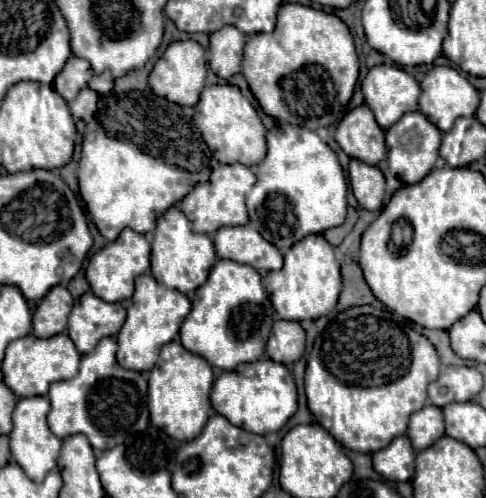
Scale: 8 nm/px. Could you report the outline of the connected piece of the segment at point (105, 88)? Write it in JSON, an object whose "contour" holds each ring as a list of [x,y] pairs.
{"contour":[[[103,72],[103,74],[97,74],[91,78],[91,84],[89,84],[91,90],[99,92],[99,94],[107,94],[113,90],[113,76],[109,72]]]}

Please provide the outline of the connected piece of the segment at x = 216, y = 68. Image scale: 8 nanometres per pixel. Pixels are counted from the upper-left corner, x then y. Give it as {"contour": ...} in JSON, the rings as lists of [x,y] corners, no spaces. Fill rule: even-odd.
{"contour":[[[227,26],[221,28],[219,32],[213,32],[209,48],[211,70],[219,78],[231,78],[233,74],[239,74],[243,46],[245,46],[245,34],[239,32],[235,26]]]}

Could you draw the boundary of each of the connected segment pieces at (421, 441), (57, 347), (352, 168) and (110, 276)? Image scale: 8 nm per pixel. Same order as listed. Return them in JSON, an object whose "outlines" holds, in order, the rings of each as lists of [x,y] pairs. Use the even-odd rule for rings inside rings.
{"outlines":[[[[433,404],[421,408],[409,420],[407,436],[411,436],[411,444],[413,444],[415,452],[421,452],[423,448],[429,448],[443,434],[445,434],[443,412]]],[[[27,334],[25,338],[13,340],[5,350],[5,360],[1,364],[3,380],[15,392],[15,396],[45,396],[51,382],[69,380],[77,374],[81,362],[81,354],[77,352],[75,344],[67,334],[51,336],[51,338],[37,338]]],[[[353,158],[349,164],[349,182],[361,208],[379,210],[383,206],[385,178],[377,166]]],[[[125,228],[113,244],[109,244],[107,248],[103,248],[95,256],[91,256],[85,276],[87,276],[87,282],[89,282],[91,290],[95,292],[95,296],[99,296],[101,300],[107,300],[107,302],[121,302],[121,300],[131,298],[133,290],[135,290],[133,288],[135,278],[149,270],[149,250],[151,250],[151,246],[143,234],[137,234],[129,228]]]]}

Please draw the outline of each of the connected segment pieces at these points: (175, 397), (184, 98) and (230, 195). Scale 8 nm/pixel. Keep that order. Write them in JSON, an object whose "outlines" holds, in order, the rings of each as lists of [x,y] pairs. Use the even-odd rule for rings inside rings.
{"outlines":[[[[177,340],[165,344],[149,376],[147,406],[151,414],[151,424],[161,428],[175,440],[181,440],[181,442],[193,440],[195,436],[199,436],[199,432],[203,430],[203,424],[209,418],[211,384],[213,384],[213,372],[207,360],[187,352]]],[[[193,40],[185,42],[173,42],[165,50],[165,54],[157,60],[149,74],[149,86],[157,96],[163,96],[165,100],[171,100],[173,104],[179,106],[195,106],[199,102],[199,94],[205,86],[205,72],[207,72],[207,60],[205,60],[205,50],[201,44]]],[[[223,164],[211,172],[207,184],[195,184],[195,188],[179,202],[183,214],[195,224],[197,232],[213,234],[223,226],[245,226],[249,222],[245,196],[255,186],[255,174],[243,164]]]]}

